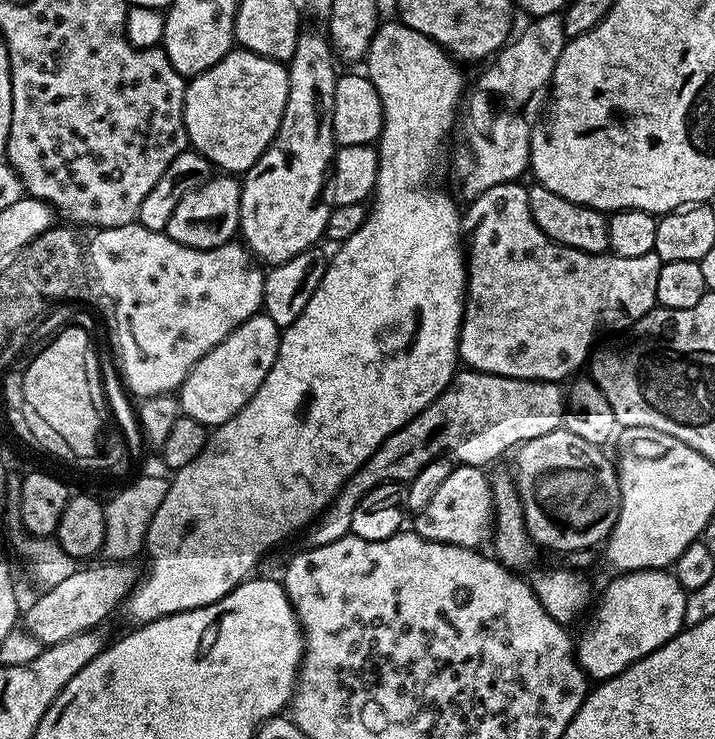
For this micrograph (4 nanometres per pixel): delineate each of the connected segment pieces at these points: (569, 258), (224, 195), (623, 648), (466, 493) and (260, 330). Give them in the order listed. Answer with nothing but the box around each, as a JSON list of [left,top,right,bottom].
[[458,182,662,382],[166,174,241,248],[574,568,688,682],[414,464,494,549],[178,314,282,426]]

